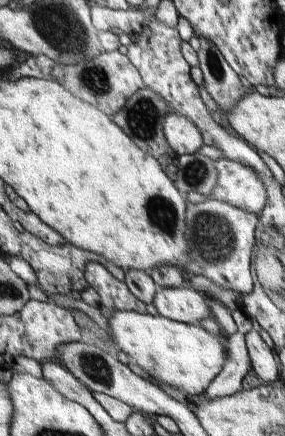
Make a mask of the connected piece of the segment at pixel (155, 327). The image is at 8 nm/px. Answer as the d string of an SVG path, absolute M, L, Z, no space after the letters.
M116 311L108 318L114 342L129 359L141 366L152 378L191 395L204 393L207 386L221 373L226 362L226 344L200 325L176 322L162 315L138 314L136 311Z

